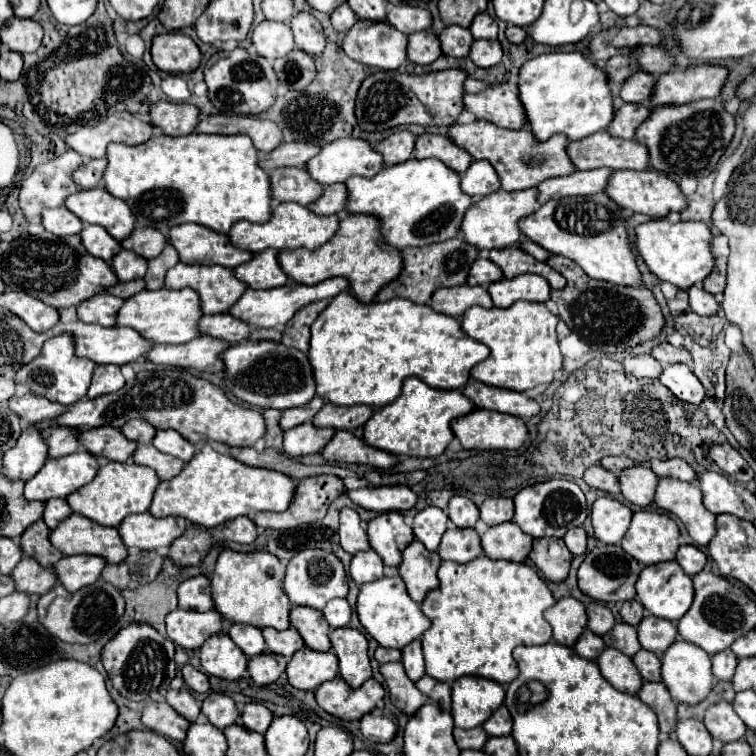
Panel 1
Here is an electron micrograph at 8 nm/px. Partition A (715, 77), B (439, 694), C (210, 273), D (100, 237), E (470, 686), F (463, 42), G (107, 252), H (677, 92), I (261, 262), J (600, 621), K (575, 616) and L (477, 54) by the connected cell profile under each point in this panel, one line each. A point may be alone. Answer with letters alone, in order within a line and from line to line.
A H
B
C
D G
E
F
I
J
K
L

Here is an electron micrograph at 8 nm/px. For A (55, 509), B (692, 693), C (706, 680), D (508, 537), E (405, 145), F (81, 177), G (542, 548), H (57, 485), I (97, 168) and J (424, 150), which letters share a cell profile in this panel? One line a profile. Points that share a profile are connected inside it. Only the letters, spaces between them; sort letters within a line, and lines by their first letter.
A
B C
D
E
F I
G
H
J

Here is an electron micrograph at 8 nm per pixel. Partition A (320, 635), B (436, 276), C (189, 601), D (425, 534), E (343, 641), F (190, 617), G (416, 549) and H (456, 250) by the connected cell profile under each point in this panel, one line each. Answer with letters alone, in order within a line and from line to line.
A
B H
C
D
E
F
G

